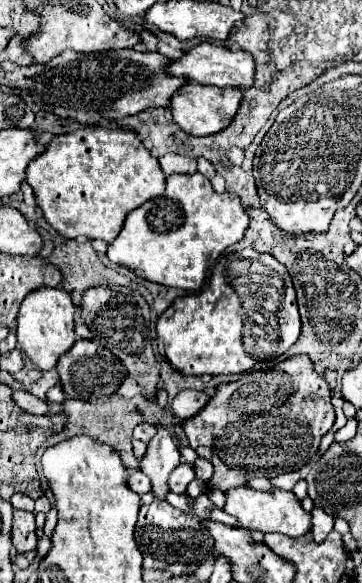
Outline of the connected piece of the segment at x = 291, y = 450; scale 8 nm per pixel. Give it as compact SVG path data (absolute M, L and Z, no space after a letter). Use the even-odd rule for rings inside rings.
M308 355L290 357L272 369L252 371L232 383L222 383L216 387L216 395L206 403L206 407L182 423L184 435L190 447L198 453L198 457L210 461L214 465L214 477L210 485L222 491L228 491L236 485L248 485L254 477L274 479L288 471L298 471L306 465L318 451L320 439L334 425L334 407L330 403L330 387L320 373L314 371L314 365ZM240 461L264 461L264 467L242 465Z

